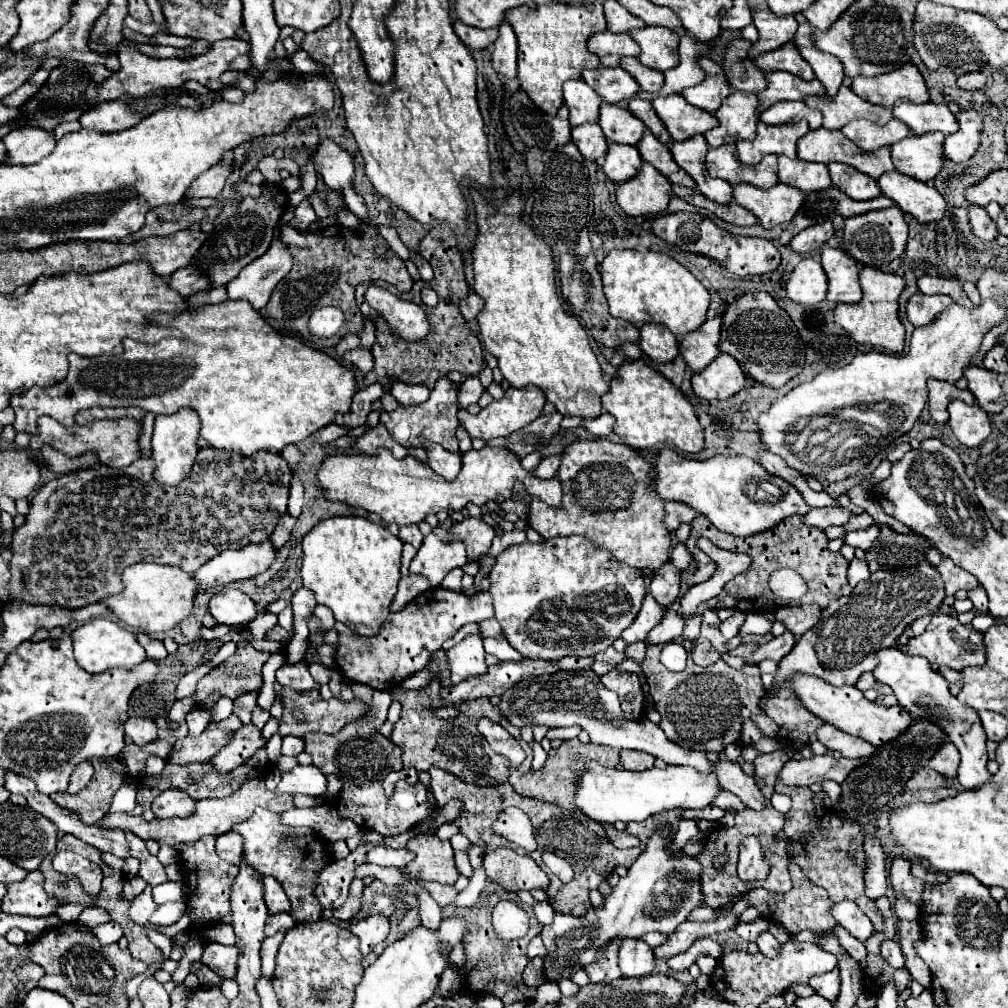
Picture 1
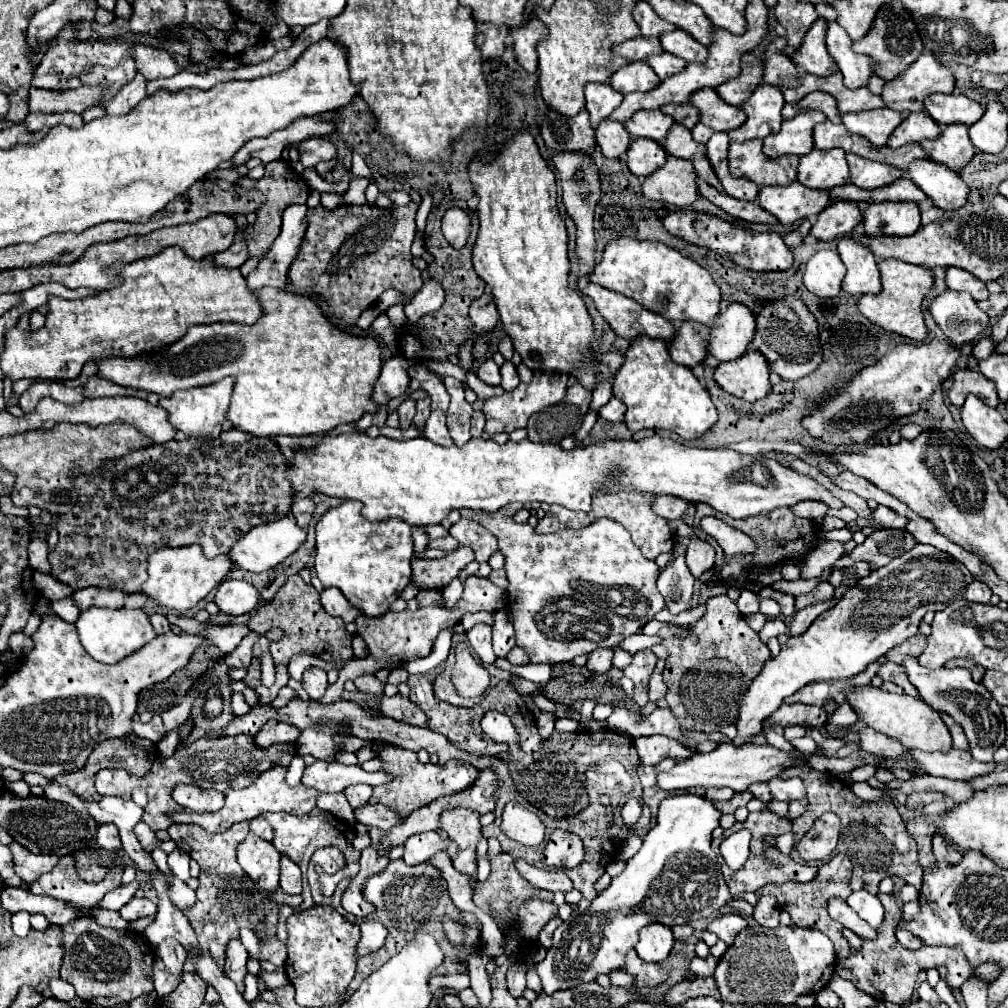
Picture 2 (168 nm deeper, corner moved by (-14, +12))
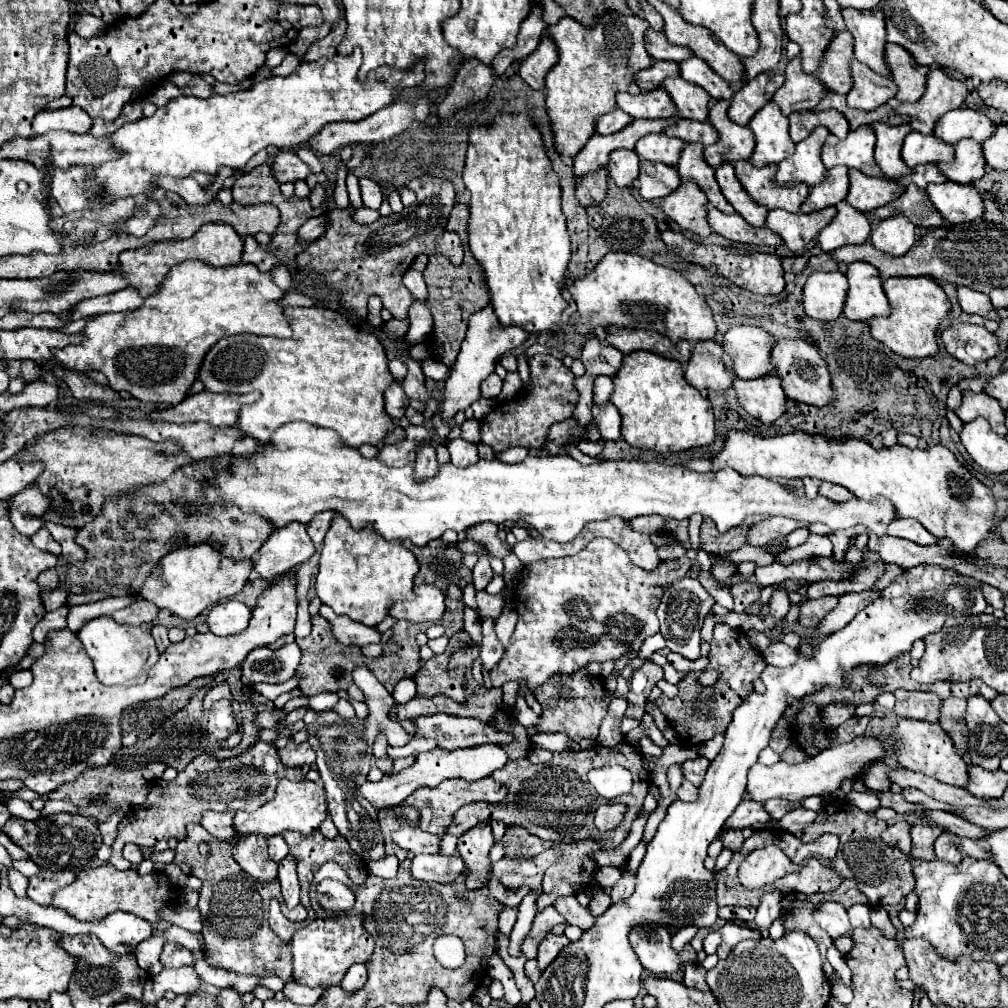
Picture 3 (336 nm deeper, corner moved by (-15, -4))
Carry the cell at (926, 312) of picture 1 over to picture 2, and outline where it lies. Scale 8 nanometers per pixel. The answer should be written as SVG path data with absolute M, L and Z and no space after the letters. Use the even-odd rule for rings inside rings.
M945 290L931 302L929 312L943 334L959 346L975 340L989 324L989 316L967 292Z

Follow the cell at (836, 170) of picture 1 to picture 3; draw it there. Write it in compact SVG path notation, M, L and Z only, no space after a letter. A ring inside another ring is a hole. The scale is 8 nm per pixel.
M850 170L850 192L846 196L846 202L860 212L872 212L900 198L902 192L904 188L898 182L886 178L870 178L860 170Z

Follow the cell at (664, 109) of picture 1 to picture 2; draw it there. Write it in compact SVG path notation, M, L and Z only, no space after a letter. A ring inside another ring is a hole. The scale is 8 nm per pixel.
M701 88L693 92L691 104L699 110L699 122L691 132L701 144L705 144L713 132L727 132L745 122L743 110L719 100L713 88Z

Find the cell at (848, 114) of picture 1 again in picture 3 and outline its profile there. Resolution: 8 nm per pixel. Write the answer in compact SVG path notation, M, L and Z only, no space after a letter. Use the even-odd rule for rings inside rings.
M876 122L876 124L872 124L872 128L878 138L874 158L876 158L876 164L880 166L880 170L884 172L884 176L900 180L906 174L912 174L912 168L908 168L900 156L902 142L904 142L906 134L912 130L910 124L890 126L884 122Z

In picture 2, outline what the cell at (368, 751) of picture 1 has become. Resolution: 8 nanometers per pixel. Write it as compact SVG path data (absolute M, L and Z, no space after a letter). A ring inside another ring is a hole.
M337 734L335 742L341 744L343 750L347 752L357 752L363 746L371 746L377 750L377 758L381 758L383 762L383 772L387 772L391 776L391 782L379 786L379 804L387 806L387 808L395 808L401 816L409 816L413 810L441 798L441 796L451 796L457 794L465 788L469 788L475 778L479 776L479 772L471 766L471 764L459 764L459 762L447 762L445 766L439 764L421 764L417 760L417 754L407 750L407 748L395 748L393 744L387 744L385 740L359 740L355 736L343 736Z

